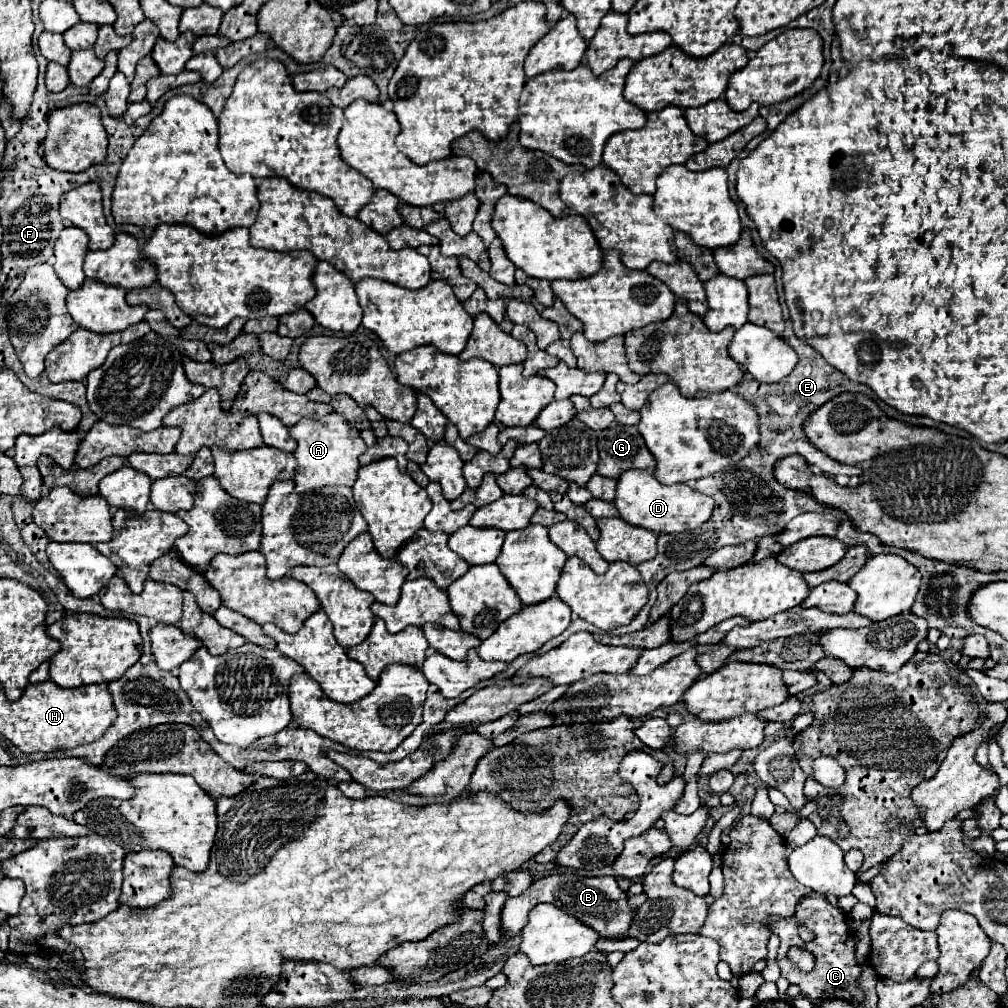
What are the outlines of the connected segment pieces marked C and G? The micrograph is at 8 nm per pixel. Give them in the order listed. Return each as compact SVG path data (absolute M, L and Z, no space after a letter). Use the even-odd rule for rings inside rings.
M820 893L806 895L804 899L800 899L798 911L796 911L794 917L772 915L772 917L768 917L768 925L770 925L770 931L780 937L778 965L780 965L782 977L786 977L790 983L796 983L800 987L802 995L812 1005L818 1007L818 1003L832 1001L832 999L842 999L842 1001L848 1001L852 1005L860 1005L864 1001L864 993L860 991L860 987L856 987L856 983L862 979L862 971L864 971L866 963L856 961L856 935L848 925L848 917L836 905L832 905L824 895L820 895ZM800 925L804 925L804 927L808 927L810 931L816 933L816 939L812 943L804 943L798 937L798 927ZM790 947L800 947L802 951L812 953L814 959L816 959L814 971L802 973L798 969L798 965L794 965L788 959L788 949Z
M612 423L608 429L598 433L600 463L598 473L604 477L620 477L630 469L654 469L656 461L648 451L638 427L626 427Z

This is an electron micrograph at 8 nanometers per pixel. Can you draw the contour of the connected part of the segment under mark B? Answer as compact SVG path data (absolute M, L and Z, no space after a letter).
M562 873L534 881L522 895L506 899L500 915L500 927L504 929L504 933L508 937L518 935L528 923L528 911L538 903L552 903L562 911L568 911L568 915L574 915L584 925L598 931L600 937L608 939L614 939L616 935L620 935L620 931L628 929L628 923L632 923L632 907L628 905L626 893L618 887L614 877L580 877Z

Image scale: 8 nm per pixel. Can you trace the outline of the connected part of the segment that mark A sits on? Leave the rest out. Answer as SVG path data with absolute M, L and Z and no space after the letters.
M330 413L324 419L312 421L312 419L302 419L300 423L296 423L296 427L290 427L290 435L296 439L298 447L296 447L296 493L306 493L306 491L314 491L314 489L322 489L328 485L348 485L352 487L356 483L358 477L358 457L366 451L366 443L360 439L358 431L352 431L352 427L348 427L348 423L344 423L344 419L340 419L340 415Z

